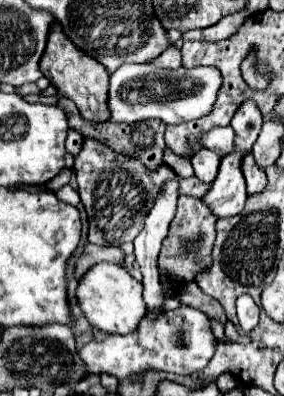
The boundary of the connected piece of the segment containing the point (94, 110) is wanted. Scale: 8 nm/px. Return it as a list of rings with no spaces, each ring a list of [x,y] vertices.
[[[55,24],[49,32],[47,52],[41,58],[41,72],[49,82],[59,90],[61,96],[73,100],[81,112],[81,116],[89,122],[107,122],[109,110],[107,110],[107,92],[109,92],[109,72],[97,62],[91,60],[85,52],[79,52],[71,40],[63,34],[61,26]]]

